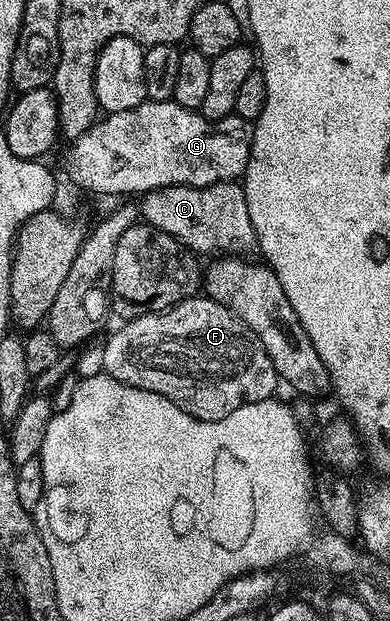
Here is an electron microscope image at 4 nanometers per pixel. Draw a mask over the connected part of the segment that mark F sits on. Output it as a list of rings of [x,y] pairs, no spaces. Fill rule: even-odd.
[[[207,295],[189,297],[186,301],[178,303],[178,305],[172,305],[170,309],[164,309],[162,313],[145,313],[142,317],[126,320],[122,325],[125,326],[122,329],[115,330],[110,335],[109,342],[104,342],[104,372],[115,379],[119,379],[123,383],[127,383],[131,387],[139,387],[143,391],[151,391],[152,393],[158,393],[167,399],[171,399],[171,403],[175,403],[183,411],[187,411],[192,417],[199,418],[200,421],[218,421],[227,415],[231,415],[231,411],[239,411],[239,407],[243,407],[247,403],[268,401],[276,394],[273,392],[276,391],[277,385],[279,386],[279,378],[273,366],[271,355],[267,355],[263,343],[259,343],[256,335],[230,309],[223,307],[217,301],[212,301]]]

